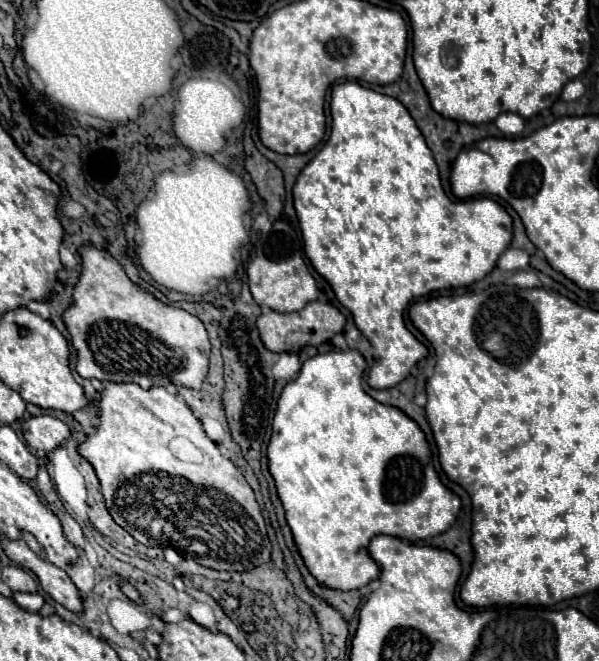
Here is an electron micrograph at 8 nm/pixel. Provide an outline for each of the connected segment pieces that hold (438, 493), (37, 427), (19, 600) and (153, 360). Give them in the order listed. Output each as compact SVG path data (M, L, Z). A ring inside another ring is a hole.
M338 350L308 358L300 374L284 386L278 398L268 444L268 470L278 494L304 494L310 498L310 502L298 500L296 506L288 506L284 514L308 572L332 590L358 590L378 578L380 568L368 554L372 536L388 534L418 542L426 536L442 534L460 510L460 498L440 482L432 466L430 446L416 422L398 408L376 402L362 390L364 368L366 360L358 350Z
M48 414L30 416L28 420L22 420L22 432L24 432L26 444L44 454L52 452L70 436L68 426L62 420Z
M16 592L12 594L14 602L24 608L24 610L30 610L30 612L38 612L42 606L44 606L44 598L40 594L22 594L22 592Z
M80 246L78 252L82 258L82 270L72 290L72 302L62 314L62 320L72 338L70 342L76 350L76 372L88 380L136 382L142 388L150 388L152 384L164 386L170 382L176 386L198 390L208 374L210 356L210 340L204 324L186 310L166 306L148 292L140 290L136 284L132 284L122 266L106 250Z

